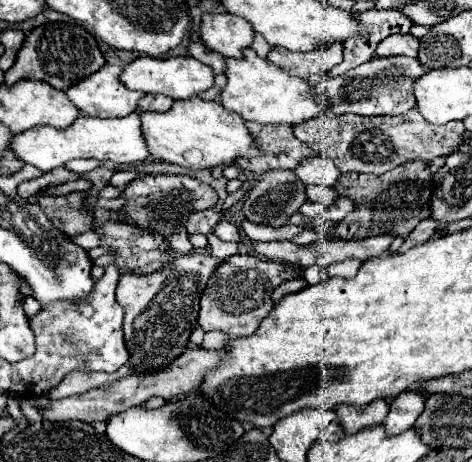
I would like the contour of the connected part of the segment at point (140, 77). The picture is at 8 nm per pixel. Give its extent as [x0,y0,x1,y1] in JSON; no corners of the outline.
[120,56,214,100]

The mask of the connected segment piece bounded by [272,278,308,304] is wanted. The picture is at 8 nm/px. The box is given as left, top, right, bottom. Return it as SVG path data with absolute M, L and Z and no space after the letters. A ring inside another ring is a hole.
M294 278L294 280L290 280L290 282L284 282L284 284L280 284L280 286L274 290L272 300L274 300L274 304L278 304L280 298L284 298L284 294L298 292L298 290L302 290L302 288L306 288L306 286L308 286L308 284L306 284L304 278Z

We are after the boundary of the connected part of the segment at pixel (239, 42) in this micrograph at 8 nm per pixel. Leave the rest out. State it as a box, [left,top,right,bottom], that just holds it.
[200,14,254,58]

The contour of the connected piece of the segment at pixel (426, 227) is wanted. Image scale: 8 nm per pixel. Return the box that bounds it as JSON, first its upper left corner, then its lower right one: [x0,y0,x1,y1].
[400,218,438,254]

